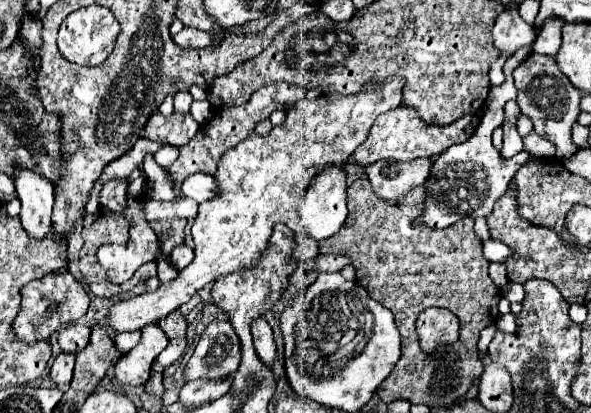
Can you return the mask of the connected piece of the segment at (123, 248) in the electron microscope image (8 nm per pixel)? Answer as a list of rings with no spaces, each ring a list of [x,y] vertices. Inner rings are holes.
[[[126,199],[124,217],[130,221],[130,241],[126,245],[104,245],[102,249],[98,249],[98,261],[104,267],[104,271],[112,283],[128,281],[140,265],[144,265],[146,261],[154,261],[156,253],[160,249],[156,233],[152,231],[152,227],[148,225],[148,221],[144,219],[144,215],[140,211],[140,199]]]

